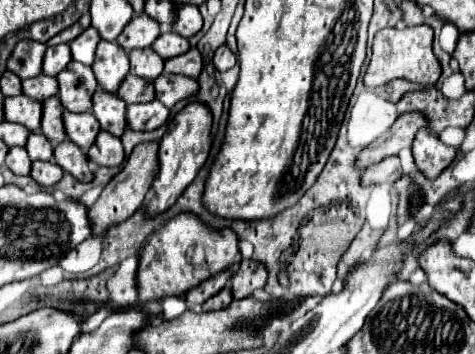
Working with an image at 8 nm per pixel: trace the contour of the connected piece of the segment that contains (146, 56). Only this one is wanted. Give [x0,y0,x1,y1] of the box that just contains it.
[129,48,165,80]

